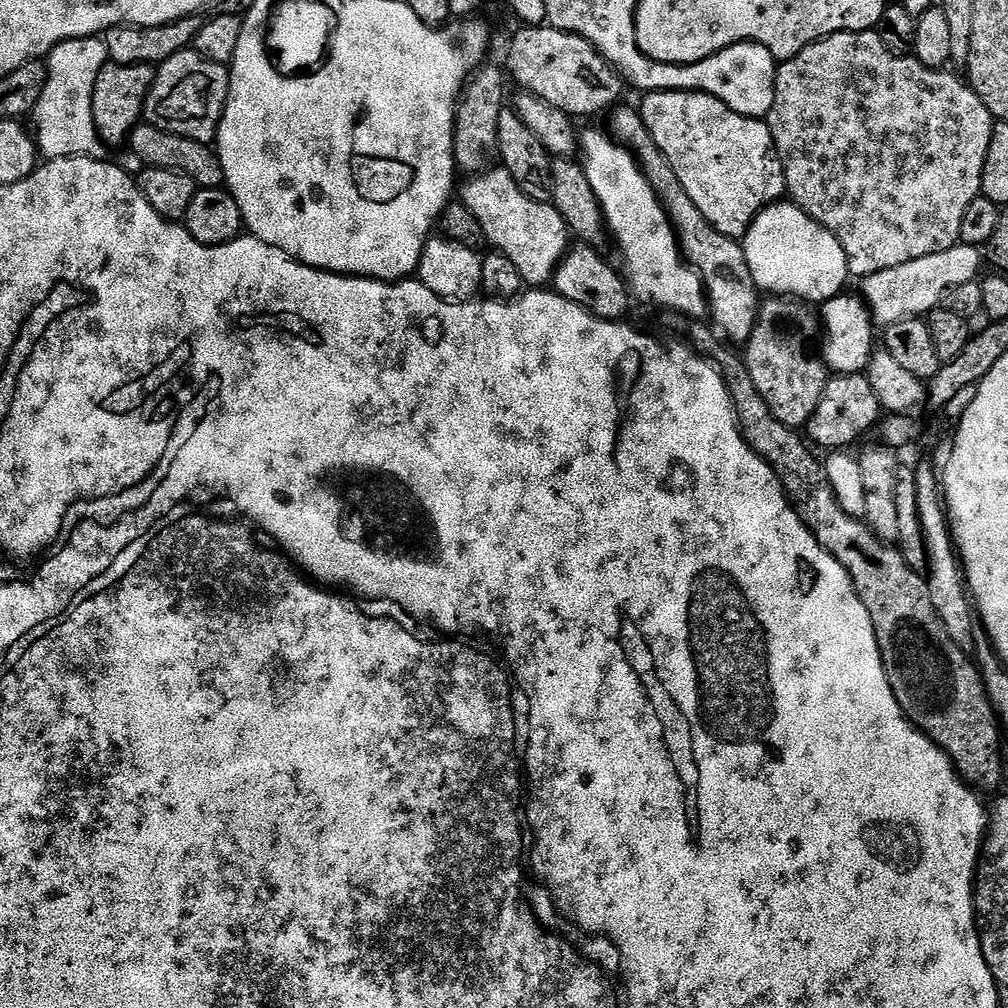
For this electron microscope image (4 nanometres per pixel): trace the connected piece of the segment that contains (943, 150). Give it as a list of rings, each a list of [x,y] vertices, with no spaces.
[[[875,30],[836,32],[824,37],[818,44],[806,46],[794,58],[783,61],[777,67],[774,106],[766,117],[766,123],[772,131],[772,141],[784,167],[784,186],[791,203],[797,204],[807,216],[814,218],[823,228],[830,230],[838,242],[842,242],[848,270],[853,277],[878,274],[878,270],[890,270],[890,266],[902,266],[902,262],[914,262],[914,258],[926,258],[960,243],[962,217],[966,215],[970,202],[981,196],[982,166],[986,166],[986,150],[990,150],[994,123],[990,110],[986,110],[978,94],[974,94],[974,90],[961,77],[959,80],[951,76],[948,70],[922,66],[912,56],[894,55],[886,50],[886,46],[882,46],[882,38]]]

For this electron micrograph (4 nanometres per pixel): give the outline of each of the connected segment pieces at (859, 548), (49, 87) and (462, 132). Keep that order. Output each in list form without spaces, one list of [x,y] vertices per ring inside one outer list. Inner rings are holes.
[[[672,314],[669,317],[668,324],[676,332],[684,332],[688,324],[692,324],[688,328],[687,339],[699,355],[711,360],[724,375],[744,441],[772,467],[774,474],[780,480],[780,485],[784,488],[784,493],[788,496],[788,501],[792,503],[792,508],[798,514],[798,518],[802,518],[810,534],[814,534],[816,541],[839,564],[843,564],[850,574],[854,590],[858,598],[862,598],[862,606],[866,606],[866,614],[870,614],[870,622],[878,638],[878,650],[884,663],[886,678],[890,682],[890,690],[894,690],[894,698],[908,721],[915,724],[925,736],[929,736],[952,759],[952,765],[956,767],[957,773],[973,789],[981,793],[994,791],[1004,780],[1004,760],[1000,757],[1000,731],[1002,730],[996,719],[996,711],[988,701],[975,659],[965,649],[959,648],[954,638],[950,638],[950,634],[946,634],[946,626],[942,626],[942,618],[938,618],[934,610],[934,602],[930,602],[927,579],[905,562],[899,547],[883,544],[864,520],[856,520],[850,514],[846,514],[842,506],[838,506],[838,500],[834,498],[834,490],[828,481],[821,457],[812,456],[813,449],[797,429],[778,422],[774,414],[770,414],[770,406],[766,406],[762,394],[758,394],[758,386],[754,386],[754,378],[750,378],[748,367],[744,365],[743,359],[736,355],[728,360],[723,346],[716,341],[717,333],[707,323],[706,325],[704,322],[689,323],[679,314]]]
[[[89,38],[86,40],[67,40],[58,45],[57,48],[53,48],[46,57],[46,67],[48,69],[48,81],[46,86],[42,90],[42,98],[38,98],[36,103],[36,111],[34,113],[34,121],[36,120],[36,132],[34,128],[34,139],[38,145],[41,153],[45,152],[45,157],[48,160],[57,160],[58,158],[70,158],[71,156],[94,156],[97,158],[103,157],[106,152],[106,146],[100,140],[100,135],[96,132],[94,126],[94,118],[92,117],[92,99],[94,98],[94,82],[98,82],[98,74],[104,69],[104,65],[109,63],[108,59],[108,45],[103,39]]]
[[[484,66],[469,79],[462,89],[460,103],[456,105],[454,126],[454,158],[456,167],[465,177],[483,174],[498,160],[498,118],[506,111],[504,104],[503,71]]]

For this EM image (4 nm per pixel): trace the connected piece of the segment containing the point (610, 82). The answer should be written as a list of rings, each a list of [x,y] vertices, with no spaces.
[[[524,26],[521,32],[512,40],[508,48],[509,77],[516,79],[517,89],[532,96],[537,96],[542,102],[562,110],[569,118],[576,116],[596,116],[599,112],[607,113],[617,107],[624,96],[625,81],[619,72],[597,52],[592,44],[587,44],[581,36],[574,36],[569,32],[559,32],[551,26]]]

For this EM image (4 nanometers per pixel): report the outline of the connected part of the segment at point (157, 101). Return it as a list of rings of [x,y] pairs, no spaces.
[[[185,50],[174,54],[155,69],[152,77],[152,89],[144,103],[143,119],[150,126],[163,132],[169,132],[182,138],[190,138],[199,144],[211,145],[220,129],[220,120],[224,117],[224,107],[228,105],[228,82],[230,72],[225,65],[215,64],[202,58],[195,50]]]

